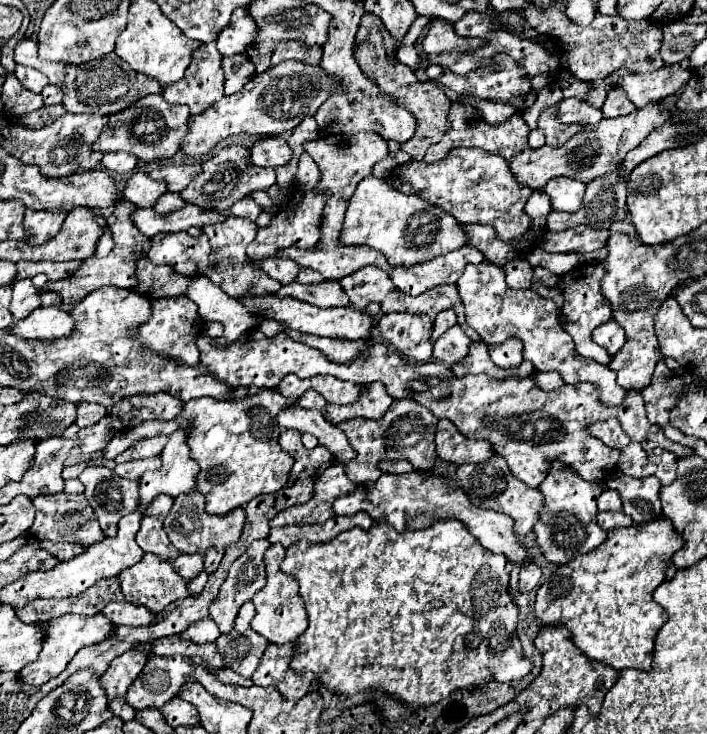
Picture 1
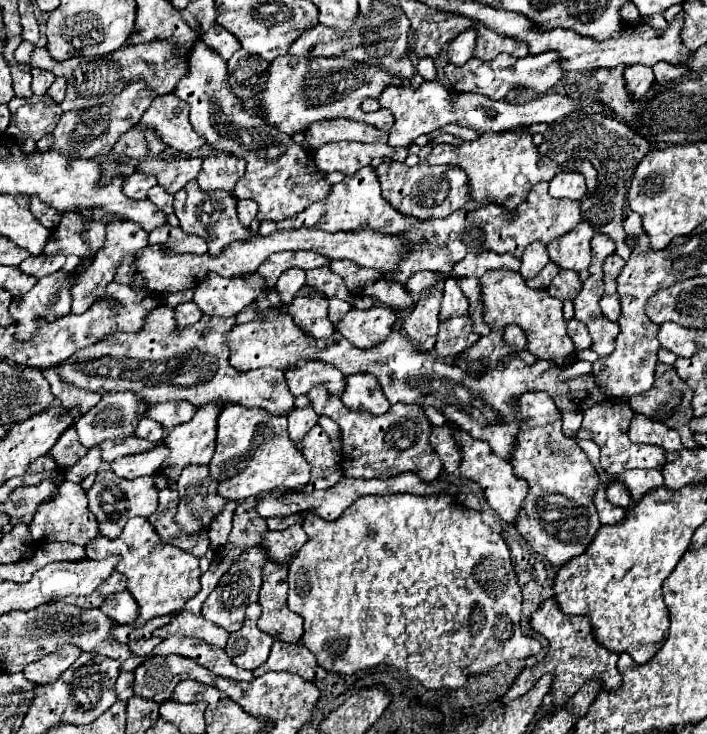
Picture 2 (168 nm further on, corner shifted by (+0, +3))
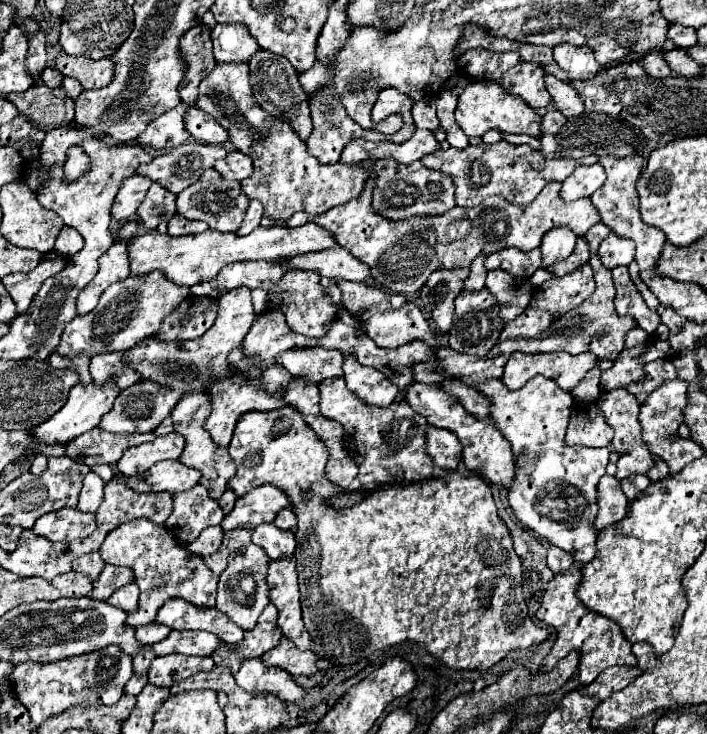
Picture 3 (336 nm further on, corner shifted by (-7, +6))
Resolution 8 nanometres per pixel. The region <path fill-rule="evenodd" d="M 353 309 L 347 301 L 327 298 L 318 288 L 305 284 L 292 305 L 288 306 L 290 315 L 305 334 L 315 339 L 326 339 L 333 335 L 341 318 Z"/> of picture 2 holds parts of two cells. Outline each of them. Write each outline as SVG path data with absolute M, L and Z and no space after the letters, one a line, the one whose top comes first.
M305 284L292 305L288 306L290 315L305 334L315 339L326 339L333 335L334 326L329 319L329 305L327 297L318 288Z
M327 298L327 301L329 305L329 319L335 328L341 318L343 318L343 316L345 316L350 309L353 309L353 306L347 303L347 301L342 301L335 298Z

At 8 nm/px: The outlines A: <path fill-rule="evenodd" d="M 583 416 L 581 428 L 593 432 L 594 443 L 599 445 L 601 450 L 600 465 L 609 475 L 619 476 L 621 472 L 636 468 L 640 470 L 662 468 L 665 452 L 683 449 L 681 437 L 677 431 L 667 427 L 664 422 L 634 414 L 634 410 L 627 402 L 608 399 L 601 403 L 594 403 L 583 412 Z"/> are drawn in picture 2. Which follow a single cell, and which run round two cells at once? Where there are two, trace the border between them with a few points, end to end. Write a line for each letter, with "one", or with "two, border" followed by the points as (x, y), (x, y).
A: two, border (633, 413), (628, 425), (629, 438), (636, 443), (660, 446), (665, 451)

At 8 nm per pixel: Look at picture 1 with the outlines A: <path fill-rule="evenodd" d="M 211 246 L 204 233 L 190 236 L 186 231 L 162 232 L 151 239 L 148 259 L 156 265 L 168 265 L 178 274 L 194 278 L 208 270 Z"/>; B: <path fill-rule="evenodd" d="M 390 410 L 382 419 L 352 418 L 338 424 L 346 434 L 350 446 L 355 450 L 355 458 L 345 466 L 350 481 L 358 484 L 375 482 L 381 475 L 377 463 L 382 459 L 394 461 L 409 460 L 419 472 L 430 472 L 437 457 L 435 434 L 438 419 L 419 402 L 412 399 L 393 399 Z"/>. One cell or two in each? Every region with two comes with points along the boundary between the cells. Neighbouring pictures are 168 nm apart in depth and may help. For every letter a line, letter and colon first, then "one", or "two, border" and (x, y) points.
A: one
B: one

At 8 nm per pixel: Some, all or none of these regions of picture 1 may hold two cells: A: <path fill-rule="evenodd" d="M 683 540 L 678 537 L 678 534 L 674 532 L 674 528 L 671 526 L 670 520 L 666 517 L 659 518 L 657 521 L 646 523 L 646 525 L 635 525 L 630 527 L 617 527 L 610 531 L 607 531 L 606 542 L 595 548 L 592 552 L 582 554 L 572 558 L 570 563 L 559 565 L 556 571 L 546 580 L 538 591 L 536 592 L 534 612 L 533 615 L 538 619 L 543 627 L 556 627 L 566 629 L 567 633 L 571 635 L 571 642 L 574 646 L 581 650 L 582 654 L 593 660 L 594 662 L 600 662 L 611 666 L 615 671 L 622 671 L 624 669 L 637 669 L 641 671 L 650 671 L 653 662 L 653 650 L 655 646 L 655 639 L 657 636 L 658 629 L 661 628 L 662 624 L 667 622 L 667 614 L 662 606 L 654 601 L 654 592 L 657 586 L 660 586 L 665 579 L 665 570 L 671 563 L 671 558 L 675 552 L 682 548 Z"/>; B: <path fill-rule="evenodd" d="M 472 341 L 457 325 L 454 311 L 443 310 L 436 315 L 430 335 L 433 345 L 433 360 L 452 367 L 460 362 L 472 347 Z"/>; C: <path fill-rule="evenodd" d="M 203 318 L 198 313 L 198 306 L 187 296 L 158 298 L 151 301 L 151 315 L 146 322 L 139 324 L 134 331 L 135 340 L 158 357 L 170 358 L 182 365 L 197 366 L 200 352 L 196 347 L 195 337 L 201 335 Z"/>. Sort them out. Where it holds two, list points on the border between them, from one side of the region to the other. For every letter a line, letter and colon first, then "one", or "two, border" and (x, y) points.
A: one
B: two, border (456, 325), (452, 325), (432, 344)
C: one

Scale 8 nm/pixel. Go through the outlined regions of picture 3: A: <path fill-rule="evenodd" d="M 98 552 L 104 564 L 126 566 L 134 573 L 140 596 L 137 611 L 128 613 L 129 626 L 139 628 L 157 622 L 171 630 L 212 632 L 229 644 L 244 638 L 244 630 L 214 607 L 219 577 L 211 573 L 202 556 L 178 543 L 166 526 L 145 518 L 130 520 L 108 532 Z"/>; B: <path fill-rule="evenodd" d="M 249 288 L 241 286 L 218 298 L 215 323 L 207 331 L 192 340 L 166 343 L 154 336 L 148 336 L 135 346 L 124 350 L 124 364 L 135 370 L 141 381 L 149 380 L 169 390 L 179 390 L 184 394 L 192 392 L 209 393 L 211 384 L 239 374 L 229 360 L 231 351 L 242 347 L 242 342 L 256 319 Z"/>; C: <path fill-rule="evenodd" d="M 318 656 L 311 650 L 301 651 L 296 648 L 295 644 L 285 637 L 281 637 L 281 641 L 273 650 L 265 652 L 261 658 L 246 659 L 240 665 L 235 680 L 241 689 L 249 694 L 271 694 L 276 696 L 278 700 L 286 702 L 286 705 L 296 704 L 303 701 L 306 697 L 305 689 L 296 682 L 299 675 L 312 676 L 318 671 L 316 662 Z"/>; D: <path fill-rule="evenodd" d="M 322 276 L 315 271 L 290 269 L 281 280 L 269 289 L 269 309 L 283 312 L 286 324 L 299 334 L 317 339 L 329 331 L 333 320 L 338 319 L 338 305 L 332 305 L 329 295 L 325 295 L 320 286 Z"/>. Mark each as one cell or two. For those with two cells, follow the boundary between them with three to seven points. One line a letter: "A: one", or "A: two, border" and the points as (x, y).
A: two, border (213, 607), (197, 606), (180, 598), (169, 599), (156, 613), (156, 621)
B: one
C: two, border (261, 657), (266, 664), (285, 669), (294, 678)
D: one

